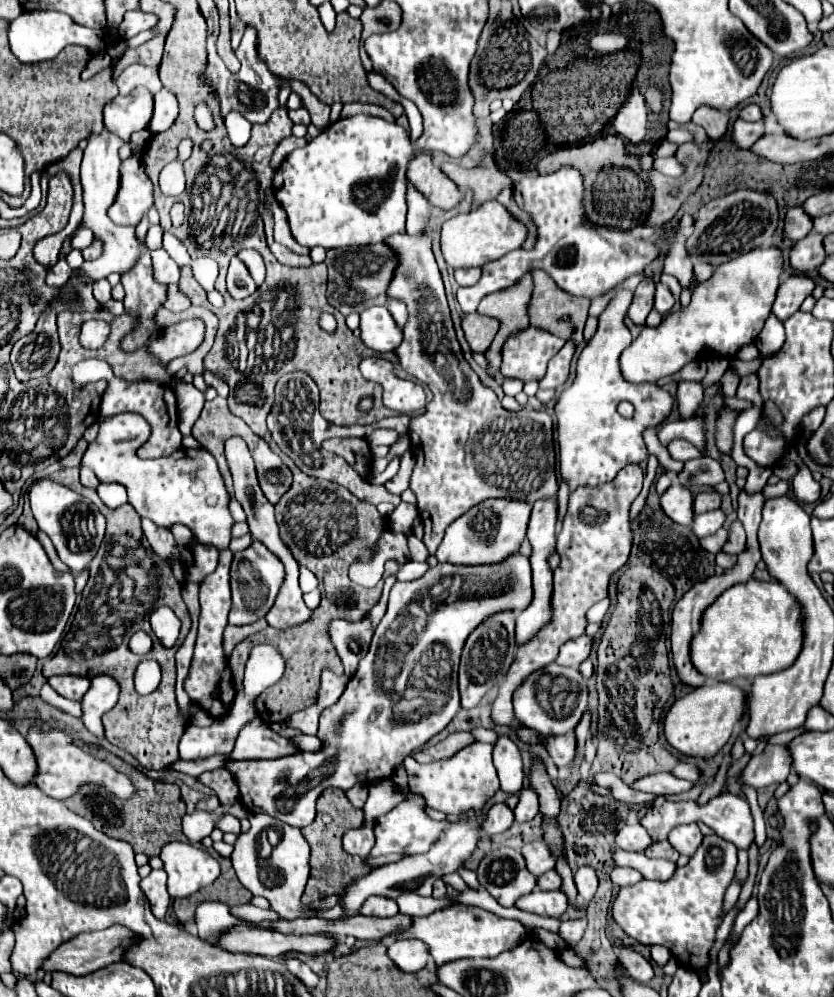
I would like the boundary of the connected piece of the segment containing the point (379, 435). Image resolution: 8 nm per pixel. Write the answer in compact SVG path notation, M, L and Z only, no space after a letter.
M375 429L369 435L369 443L371 445L387 445L387 447L391 447L397 439L399 439L399 435L393 429Z

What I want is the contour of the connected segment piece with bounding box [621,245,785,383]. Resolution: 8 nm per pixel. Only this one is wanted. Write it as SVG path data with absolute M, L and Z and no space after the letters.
M769 245L755 247L739 259L719 265L715 275L695 289L689 307L669 313L659 327L645 325L639 337L623 351L621 371L625 379L631 383L655 383L683 369L705 349L713 355L735 355L739 347L755 341L771 313L783 263L781 249Z

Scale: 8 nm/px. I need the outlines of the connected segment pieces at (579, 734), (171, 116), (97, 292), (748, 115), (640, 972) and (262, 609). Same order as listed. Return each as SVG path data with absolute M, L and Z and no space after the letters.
M587 709L583 714L580 722L575 728L575 737L579 739L579 753L581 753L581 749L583 749L583 745L585 745L586 740L590 736L590 728L591 728L591 711Z
M161 89L159 93L155 93L155 113L151 119L151 131L161 133L165 129L169 129L173 125L173 121L179 115L179 103L175 93L171 93L169 89Z
M106 280L98 281L98 284L93 286L93 295L99 304L103 305L112 298L111 290L112 287L111 285L108 285Z
M747 105L747 107L743 107L739 111L739 117L743 121L761 121L763 119L763 113L761 113L761 109L757 105Z
M621 947L619 949L619 963L637 981L651 981L653 979L653 967L651 967L651 963L643 955L633 951L631 947Z
M253 541L245 551L235 553L233 565L231 565L233 607L229 613L229 625L247 625L265 617L265 613L275 603L275 597L283 583L283 575L285 575L283 563L259 541Z

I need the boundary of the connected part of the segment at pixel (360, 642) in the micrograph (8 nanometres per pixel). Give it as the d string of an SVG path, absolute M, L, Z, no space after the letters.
M365 617L357 623L349 623L343 619L331 621L329 635L331 635L331 641L335 643L335 649L343 661L343 665L345 665L345 675L347 677L355 675L359 661L367 655L369 643L373 637L373 627L371 627L369 617Z

